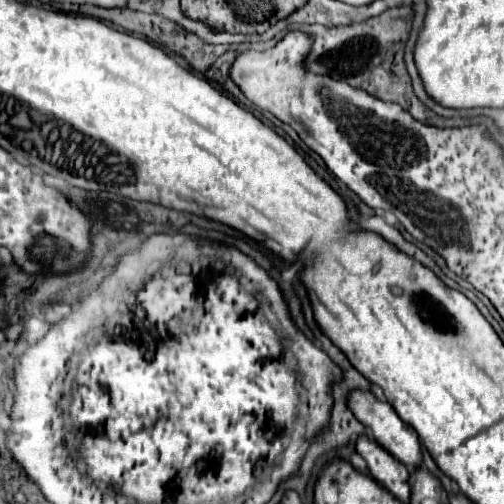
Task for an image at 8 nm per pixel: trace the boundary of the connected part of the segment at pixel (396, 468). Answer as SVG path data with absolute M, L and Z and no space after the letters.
M359 435L355 449L367 461L371 477L389 489L397 499L409 503L409 469L391 457L391 453L385 453L385 449L381 449L381 445L377 445L377 441L373 441L369 435Z

